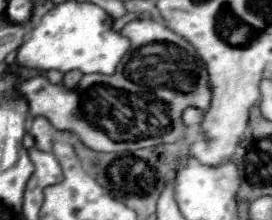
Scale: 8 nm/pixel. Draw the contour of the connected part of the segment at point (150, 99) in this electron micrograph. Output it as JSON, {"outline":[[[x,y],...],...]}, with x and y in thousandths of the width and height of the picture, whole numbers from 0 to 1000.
{"outline":[[[529,82],[471,100],[441,155],[478,182],[478,236],[441,273],[412,345],[309,336],[294,382],[279,382],[265,409],[235,382],[191,382],[169,345],[125,345],[74,382],[66,418],[103,455],[103,518],[118,536],[154,527],[184,545],[206,591],[272,609],[316,673],[353,691],[478,691],[669,636],[691,600],[691,573],[669,555],[669,509],[684,491],[765,500],[779,464],[779,409],[750,282],[706,200],[574,91]]]}

